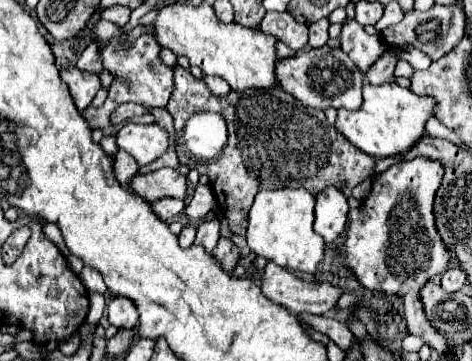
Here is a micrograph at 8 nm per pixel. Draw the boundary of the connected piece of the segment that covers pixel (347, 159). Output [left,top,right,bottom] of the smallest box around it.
[166,65,376,235]

